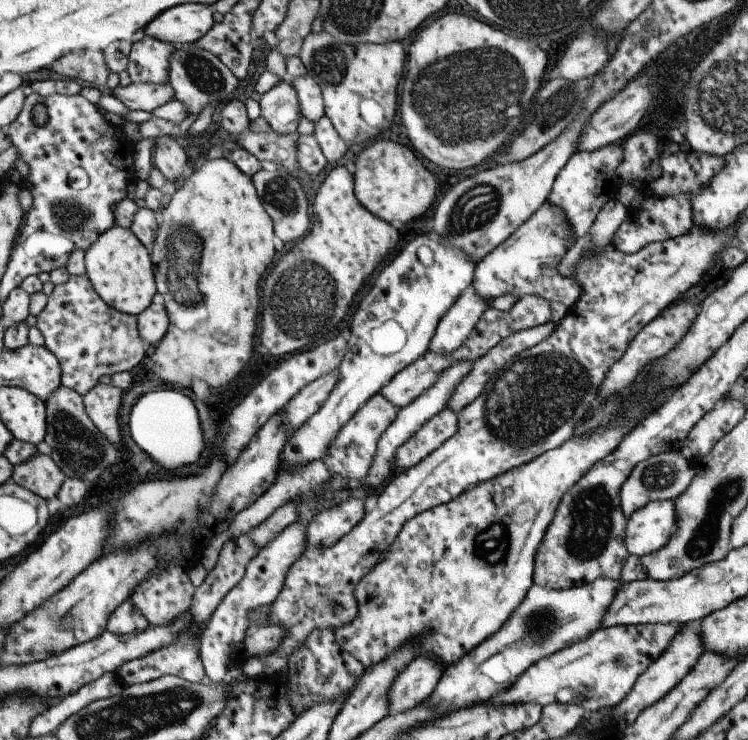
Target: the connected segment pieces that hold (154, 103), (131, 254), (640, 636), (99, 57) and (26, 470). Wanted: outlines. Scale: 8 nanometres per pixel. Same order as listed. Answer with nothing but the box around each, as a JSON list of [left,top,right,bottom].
[[111,82,172,113],[84,225,156,318],[483,623,678,719],[48,49,108,86],[10,454,65,500]]

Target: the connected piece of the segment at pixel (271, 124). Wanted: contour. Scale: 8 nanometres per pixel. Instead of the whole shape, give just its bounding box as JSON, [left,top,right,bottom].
[258,77,300,134]

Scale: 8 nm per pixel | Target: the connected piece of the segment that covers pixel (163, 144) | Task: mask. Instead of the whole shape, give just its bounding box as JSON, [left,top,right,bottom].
[152,137,187,188]

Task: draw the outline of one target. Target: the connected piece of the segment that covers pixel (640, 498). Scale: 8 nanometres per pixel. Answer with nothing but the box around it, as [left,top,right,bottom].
[619,449,695,520]

